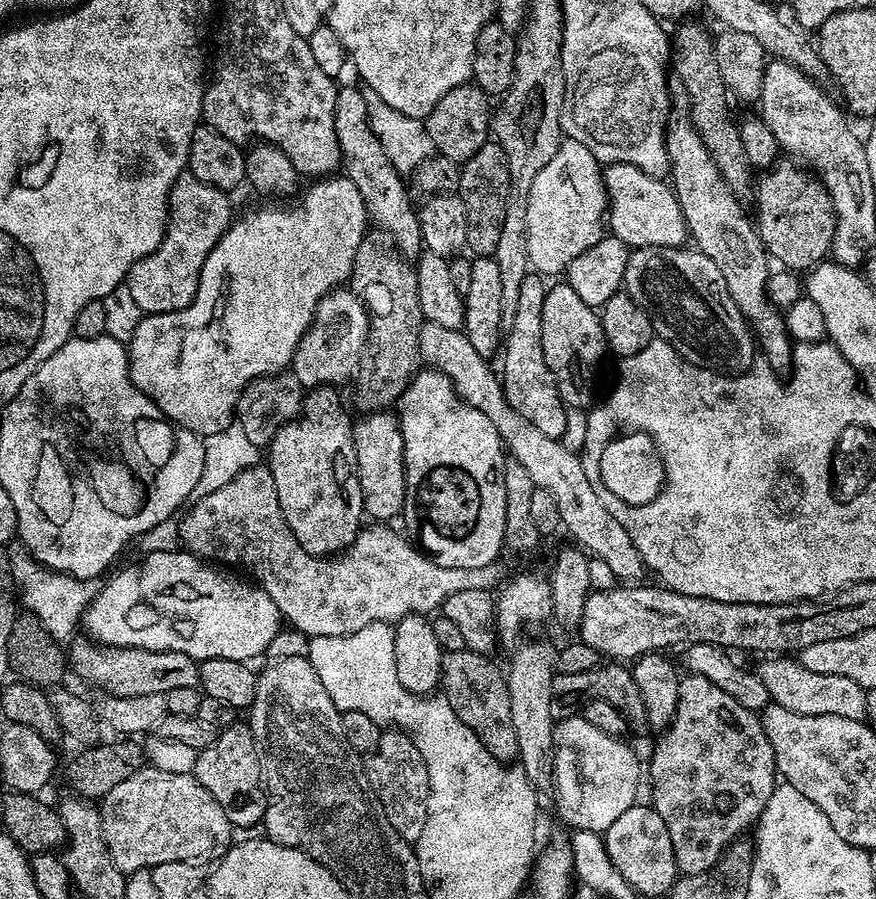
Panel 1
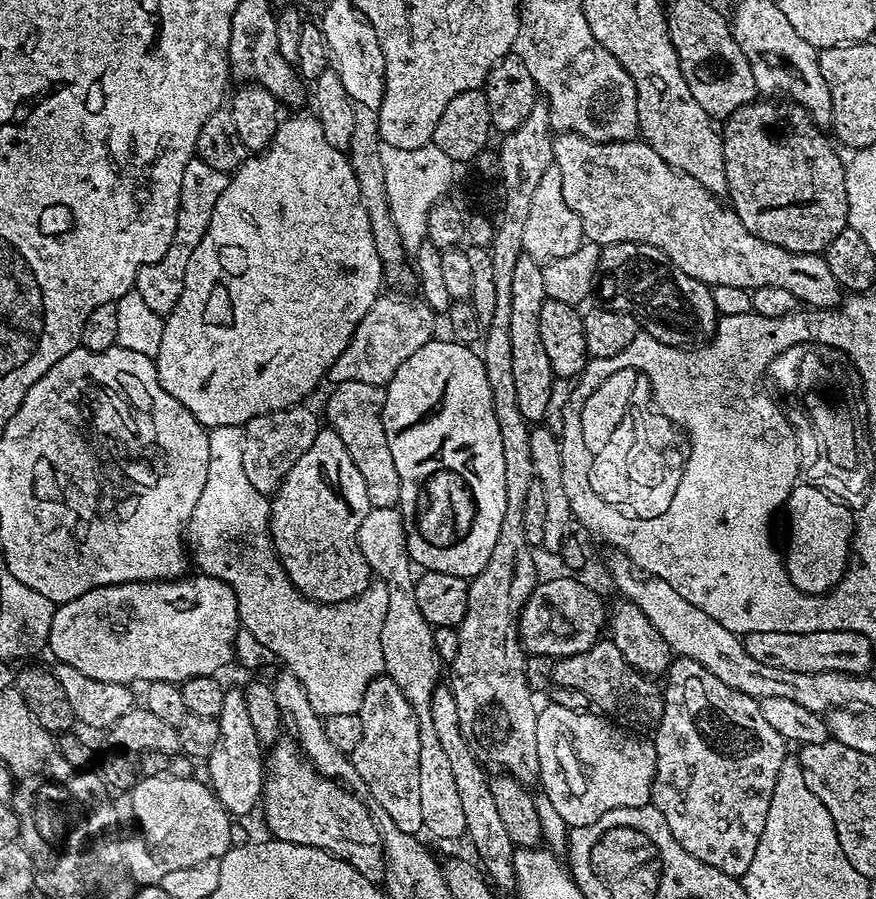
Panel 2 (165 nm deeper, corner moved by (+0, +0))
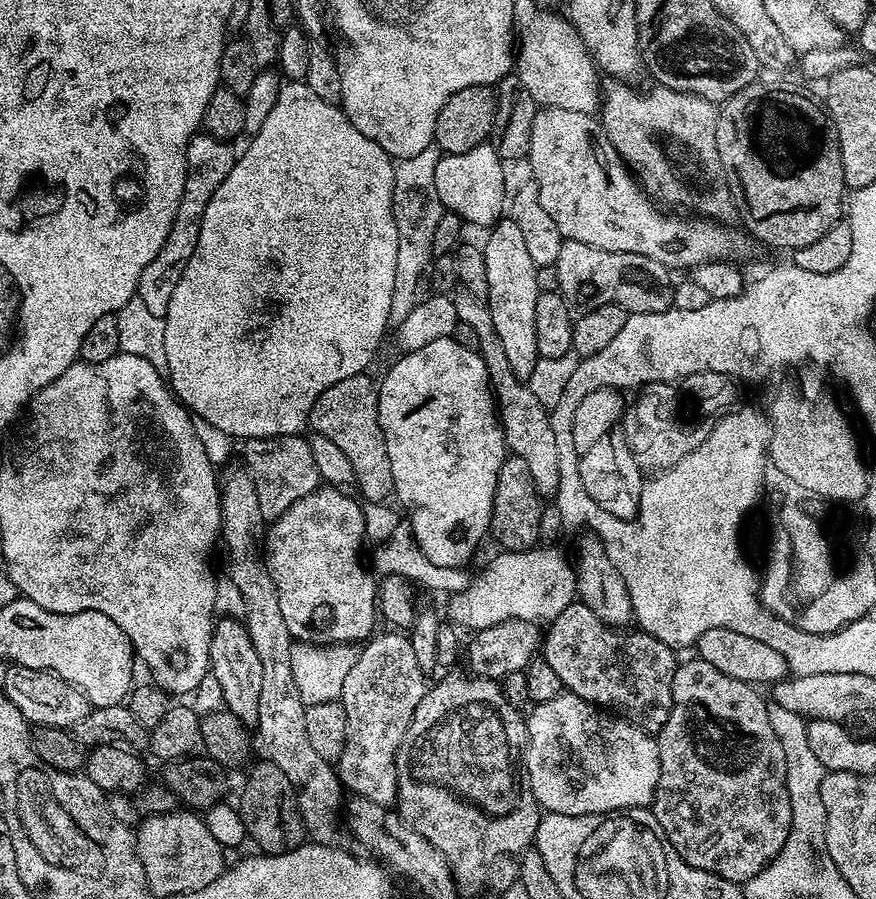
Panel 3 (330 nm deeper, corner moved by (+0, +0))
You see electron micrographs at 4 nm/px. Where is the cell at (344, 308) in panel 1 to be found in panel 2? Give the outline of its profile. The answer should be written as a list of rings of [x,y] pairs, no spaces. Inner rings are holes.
[[[381,295],[362,318],[346,350],[328,368],[327,381],[333,385],[348,381],[387,385],[398,366],[435,337],[436,320],[436,313],[423,301],[406,302]]]

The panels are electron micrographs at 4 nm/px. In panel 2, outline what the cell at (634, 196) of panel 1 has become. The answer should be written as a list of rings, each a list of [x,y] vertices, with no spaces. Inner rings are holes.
[[[561,132],[552,138],[552,162],[558,174],[562,174],[562,198],[566,198],[566,206],[582,218],[582,230],[591,243],[601,246],[618,242],[649,244],[659,250],[667,263],[682,270],[682,274],[690,274],[690,278],[698,278],[698,282],[709,286],[738,286],[749,290],[778,286],[790,290],[800,302],[816,310],[835,309],[841,303],[842,289],[830,272],[830,266],[826,266],[823,255],[791,252],[774,246],[774,242],[762,242],[762,238],[750,234],[750,230],[742,226],[738,214],[727,203],[707,192],[694,178],[670,167],[639,138],[594,142],[573,132]]]

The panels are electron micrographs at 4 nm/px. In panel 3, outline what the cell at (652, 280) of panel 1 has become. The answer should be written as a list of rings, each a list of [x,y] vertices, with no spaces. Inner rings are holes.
[[[565,240],[554,265],[556,288],[569,305],[580,310],[617,304],[633,312],[666,312],[672,307],[674,280],[664,276],[662,262],[642,254],[626,254]],[[577,304],[577,305],[576,305]]]

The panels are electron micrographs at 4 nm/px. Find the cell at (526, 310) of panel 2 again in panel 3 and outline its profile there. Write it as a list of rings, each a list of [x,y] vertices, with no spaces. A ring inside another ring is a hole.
[[[501,218],[487,229],[488,236],[482,241],[486,258],[486,286],[490,318],[494,318],[494,330],[498,330],[498,339],[510,361],[514,374],[525,382],[531,381],[536,372],[536,364],[541,363],[538,354],[538,337],[534,330],[534,306],[540,297],[540,287],[536,277],[536,263],[526,251],[526,242],[518,222],[511,218]]]

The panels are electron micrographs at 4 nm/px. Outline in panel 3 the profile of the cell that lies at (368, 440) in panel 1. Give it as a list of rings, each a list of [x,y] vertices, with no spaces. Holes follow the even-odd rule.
[[[361,374],[334,382],[309,410],[308,424],[311,431],[330,438],[346,454],[353,466],[355,487],[360,487],[359,495],[367,502],[383,504],[389,499],[387,496],[393,495],[394,473],[390,470],[390,454],[386,454],[386,438],[378,422],[378,384],[370,377]]]

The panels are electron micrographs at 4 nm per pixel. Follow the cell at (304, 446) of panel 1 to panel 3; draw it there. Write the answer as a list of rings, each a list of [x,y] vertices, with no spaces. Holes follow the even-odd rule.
[[[321,486],[306,494],[282,518],[267,525],[262,540],[266,569],[278,592],[279,609],[293,641],[306,644],[350,644],[373,635],[378,617],[378,580],[360,561],[360,543],[365,543],[364,509],[355,495],[347,496],[340,486]]]

